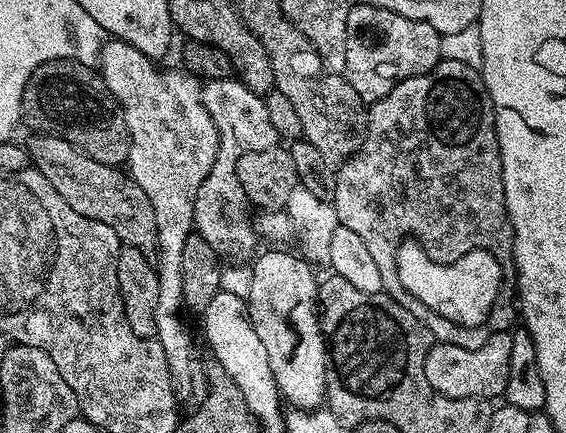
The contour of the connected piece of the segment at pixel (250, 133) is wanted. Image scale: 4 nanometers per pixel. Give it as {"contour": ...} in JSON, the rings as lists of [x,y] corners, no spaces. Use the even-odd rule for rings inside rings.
{"contour":[[[238,79],[206,82],[203,85],[203,102],[219,132],[219,150],[209,175],[205,175],[205,183],[201,183],[195,196],[194,232],[203,237],[205,243],[209,243],[209,247],[213,247],[213,251],[219,253],[220,258],[230,259],[235,263],[243,263],[256,256],[257,229],[252,218],[251,221],[247,218],[249,202],[241,183],[237,179],[237,159],[241,159],[241,155],[245,155],[249,151],[274,149],[280,144],[281,138],[274,130],[272,120],[269,119],[269,111],[266,109],[264,98],[258,93],[249,91],[249,87],[245,87],[242,81]]]}

